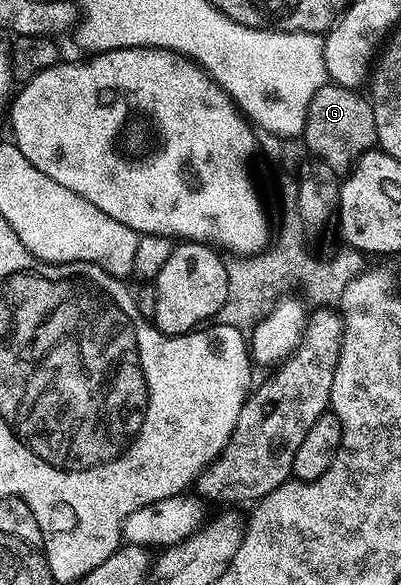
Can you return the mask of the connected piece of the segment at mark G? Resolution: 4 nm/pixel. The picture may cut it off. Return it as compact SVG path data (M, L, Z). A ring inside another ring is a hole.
M327 82L314 94L314 99L307 109L307 123L304 125L302 139L309 153L322 161L331 171L338 176L347 175L368 150L375 149L377 145L377 125L374 122L374 112L371 101L364 95L359 95L353 87L340 86L333 82Z

